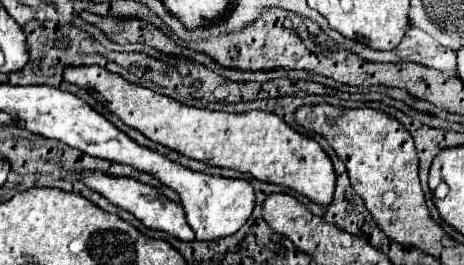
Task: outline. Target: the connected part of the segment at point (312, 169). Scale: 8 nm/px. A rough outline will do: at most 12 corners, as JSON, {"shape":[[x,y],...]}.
{"shape":[[97,65],[95,89],[155,143],[285,185],[319,205],[335,171],[273,113],[187,107]]}

